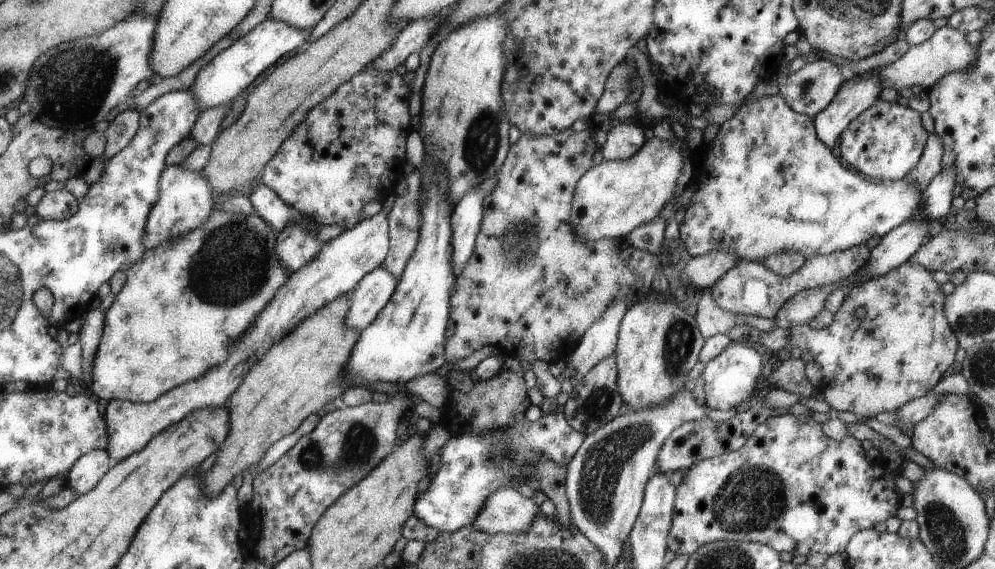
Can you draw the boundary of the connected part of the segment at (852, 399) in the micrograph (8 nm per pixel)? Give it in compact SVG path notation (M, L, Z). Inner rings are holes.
M906 261L880 278L851 286L840 310L834 313L834 322L830 326L813 329L808 324L791 328L789 343L797 351L808 350L812 353L813 361L822 368L822 396L830 408L848 410L870 419L882 412L897 411L906 403L930 392L941 381L944 372L955 363L959 342L946 320L946 295L940 286L929 269ZM860 306L866 310L863 319L854 316L854 310Z

